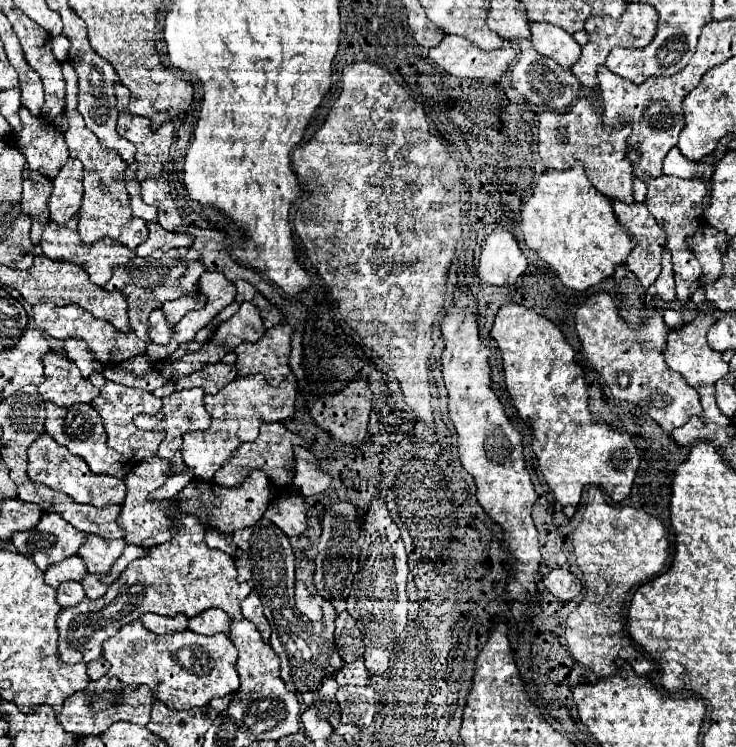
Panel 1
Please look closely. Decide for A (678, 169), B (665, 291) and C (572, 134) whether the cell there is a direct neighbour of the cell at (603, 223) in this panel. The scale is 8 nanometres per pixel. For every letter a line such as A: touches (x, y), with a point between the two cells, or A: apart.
A: apart
B: apart
C: touches (584, 173)

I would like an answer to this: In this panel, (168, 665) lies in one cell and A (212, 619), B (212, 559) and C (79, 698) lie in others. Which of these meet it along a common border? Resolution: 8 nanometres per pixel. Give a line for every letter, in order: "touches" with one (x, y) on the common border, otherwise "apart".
A: touches (206, 634)
B: touches (115, 633)
C: touches (132, 685)

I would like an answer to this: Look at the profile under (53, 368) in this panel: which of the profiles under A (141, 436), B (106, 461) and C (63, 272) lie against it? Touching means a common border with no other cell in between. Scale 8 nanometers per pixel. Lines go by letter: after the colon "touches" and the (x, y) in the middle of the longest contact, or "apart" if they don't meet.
A: touches (98, 389)
B: touches (67, 406)
C: apart

